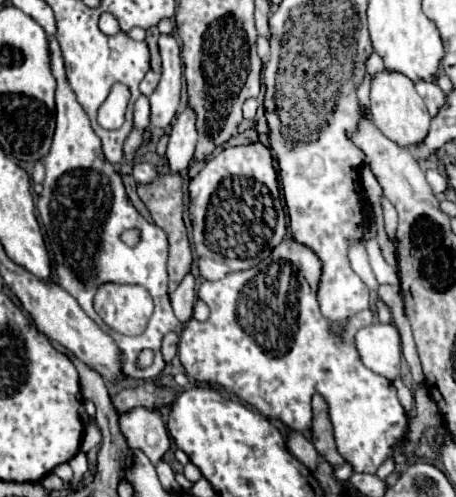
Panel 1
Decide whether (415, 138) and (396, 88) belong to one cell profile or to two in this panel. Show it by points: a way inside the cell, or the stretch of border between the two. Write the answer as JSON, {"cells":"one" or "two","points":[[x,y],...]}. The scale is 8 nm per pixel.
{"cells":"one","points":[[402,113]]}

